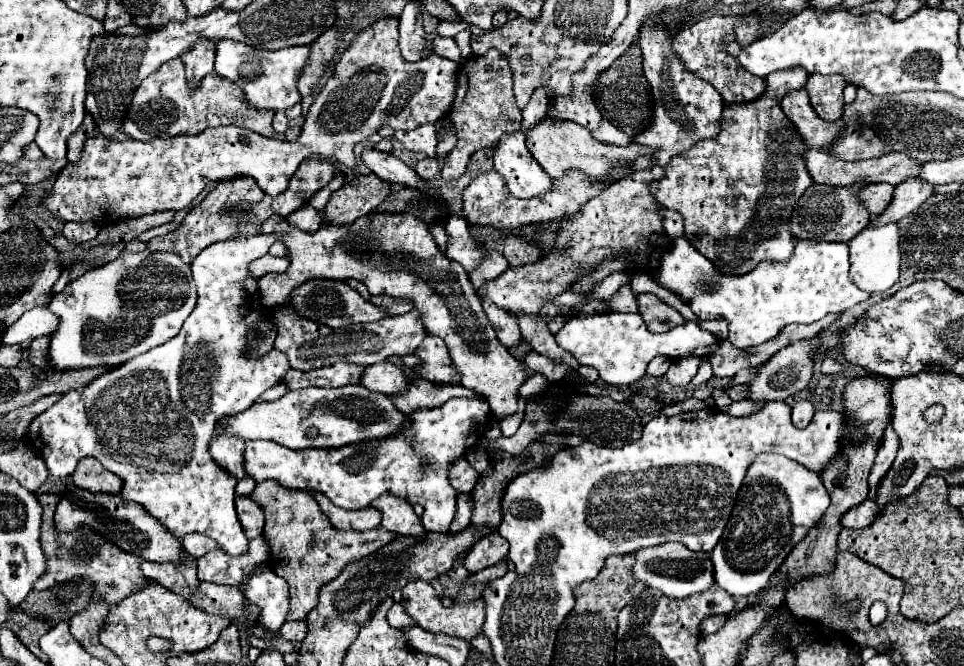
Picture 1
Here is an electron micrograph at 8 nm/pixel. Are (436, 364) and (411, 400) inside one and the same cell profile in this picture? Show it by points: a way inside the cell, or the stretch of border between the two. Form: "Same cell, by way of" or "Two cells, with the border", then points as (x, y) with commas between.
Two cells, with the border (419, 378), (428, 378), (429, 380), (433, 380), (436, 383), (441, 384), (459, 384)

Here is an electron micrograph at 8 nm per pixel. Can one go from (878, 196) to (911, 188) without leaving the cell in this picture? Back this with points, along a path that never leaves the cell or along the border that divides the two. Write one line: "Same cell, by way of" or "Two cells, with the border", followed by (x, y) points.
Two cells, with the border (871, 216), (879, 215), (882, 211), (884, 211), (886, 207), (888, 207), (889, 200), (891, 200), (892, 198), (895, 186)

